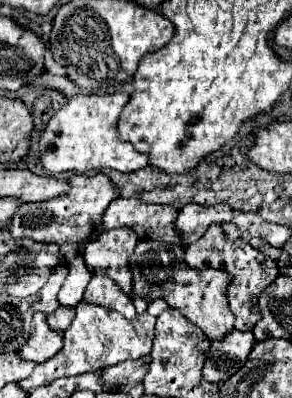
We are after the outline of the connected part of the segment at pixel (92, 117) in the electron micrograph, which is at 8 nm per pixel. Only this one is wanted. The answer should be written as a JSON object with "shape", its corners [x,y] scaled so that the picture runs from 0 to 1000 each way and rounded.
{"shape":[[[425,231],[397,236],[267,236],[247,241],[178,296],[164,302],[151,332],[130,347],[137,407],[171,437],[199,432],[315,432],[349,422],[384,422],[404,432],[466,432],[507,412],[507,392],[479,387],[445,357],[418,357],[397,337],[397,307],[411,276],[432,266],[438,241]]]}

